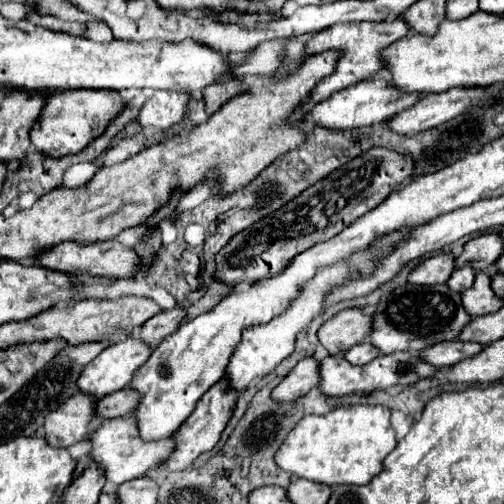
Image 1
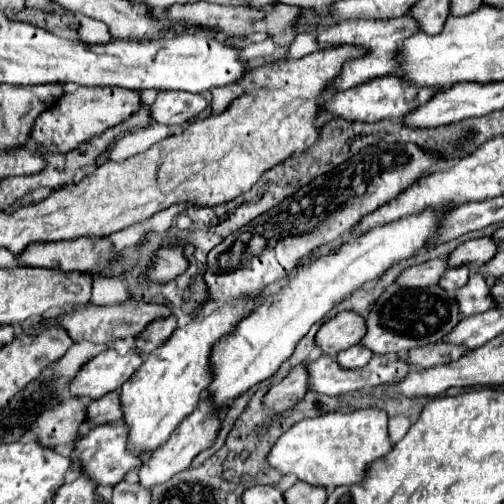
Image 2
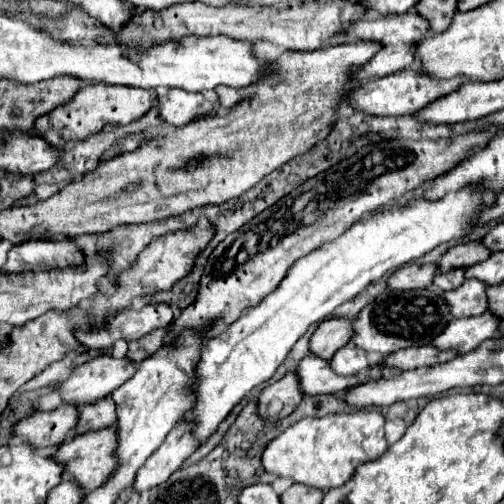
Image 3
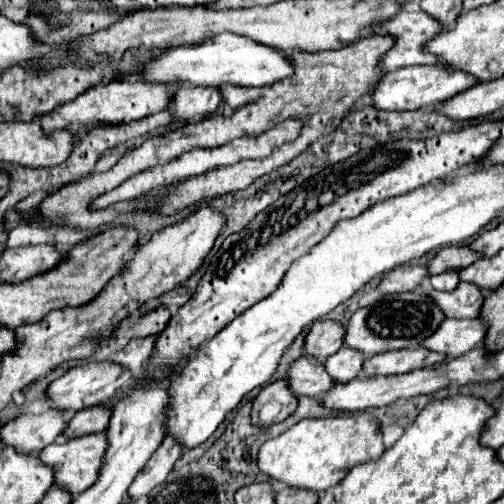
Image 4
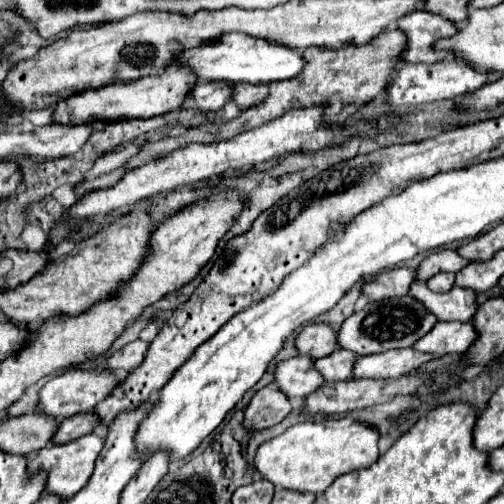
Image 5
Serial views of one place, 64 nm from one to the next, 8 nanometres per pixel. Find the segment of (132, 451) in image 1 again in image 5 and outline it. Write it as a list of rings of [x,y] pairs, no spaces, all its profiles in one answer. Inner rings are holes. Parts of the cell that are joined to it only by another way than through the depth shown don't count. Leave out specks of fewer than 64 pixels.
[[[98,434],[82,436],[78,440],[72,440],[70,444],[56,444],[56,446],[50,444],[46,448],[42,448],[34,460],[30,460],[28,470],[32,474],[38,472],[38,470],[48,472],[50,476],[48,476],[46,490],[52,492],[52,494],[58,494],[62,498],[70,498],[76,492],[80,492],[80,488],[88,482],[88,476],[92,476],[92,468],[94,468],[94,462],[96,462],[102,446],[104,446],[104,440]]]

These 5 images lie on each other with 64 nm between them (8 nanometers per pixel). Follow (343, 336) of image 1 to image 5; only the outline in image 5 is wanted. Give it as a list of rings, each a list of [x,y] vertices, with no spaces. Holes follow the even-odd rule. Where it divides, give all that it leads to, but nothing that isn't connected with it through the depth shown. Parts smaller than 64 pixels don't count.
[[[316,322],[316,324],[308,324],[302,334],[296,340],[298,352],[300,354],[308,354],[314,360],[324,358],[328,354],[332,354],[338,344],[336,344],[336,330],[326,324],[326,322]]]

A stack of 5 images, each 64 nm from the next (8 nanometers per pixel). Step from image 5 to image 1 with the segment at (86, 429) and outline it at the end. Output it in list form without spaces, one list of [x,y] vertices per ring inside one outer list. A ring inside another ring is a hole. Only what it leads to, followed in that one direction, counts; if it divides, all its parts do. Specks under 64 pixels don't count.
[[[122,388],[120,392],[112,392],[98,400],[96,414],[100,418],[118,418],[132,414],[136,408],[136,400],[140,400],[140,392],[132,392],[132,388]]]

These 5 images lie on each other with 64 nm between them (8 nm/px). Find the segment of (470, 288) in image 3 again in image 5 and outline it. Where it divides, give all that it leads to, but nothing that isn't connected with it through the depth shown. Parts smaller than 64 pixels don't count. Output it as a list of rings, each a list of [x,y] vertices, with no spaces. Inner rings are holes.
[[[414,282],[410,292],[416,300],[420,300],[430,312],[438,316],[438,320],[458,320],[458,322],[470,322],[470,318],[476,314],[476,292],[470,288],[454,286],[450,292],[436,294],[426,284]]]

